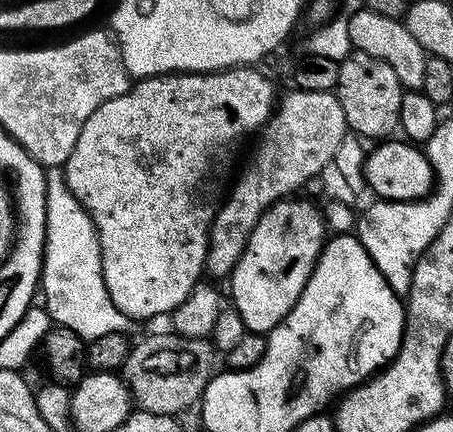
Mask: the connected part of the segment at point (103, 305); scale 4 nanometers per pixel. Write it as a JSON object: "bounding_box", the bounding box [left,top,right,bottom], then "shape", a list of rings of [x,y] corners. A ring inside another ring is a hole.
{"bounding_box":[41,166,132,340],"shape":[[[48,166],[47,195],[45,196],[45,224],[47,235],[43,241],[41,270],[41,298],[47,301],[47,310],[51,313],[52,323],[71,329],[79,338],[92,340],[110,333],[130,335],[132,319],[122,314],[113,304],[105,288],[101,252],[99,251],[99,233],[91,223],[86,208],[73,196],[63,166]]]}

